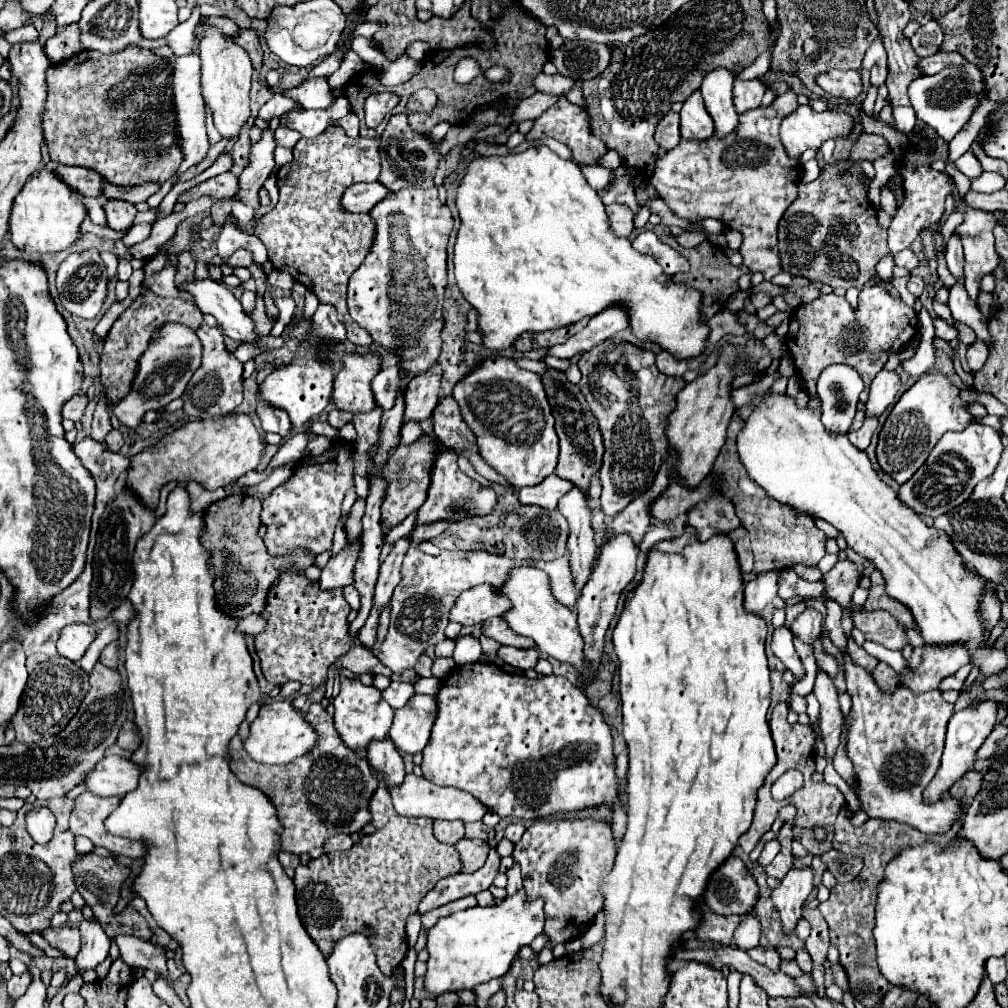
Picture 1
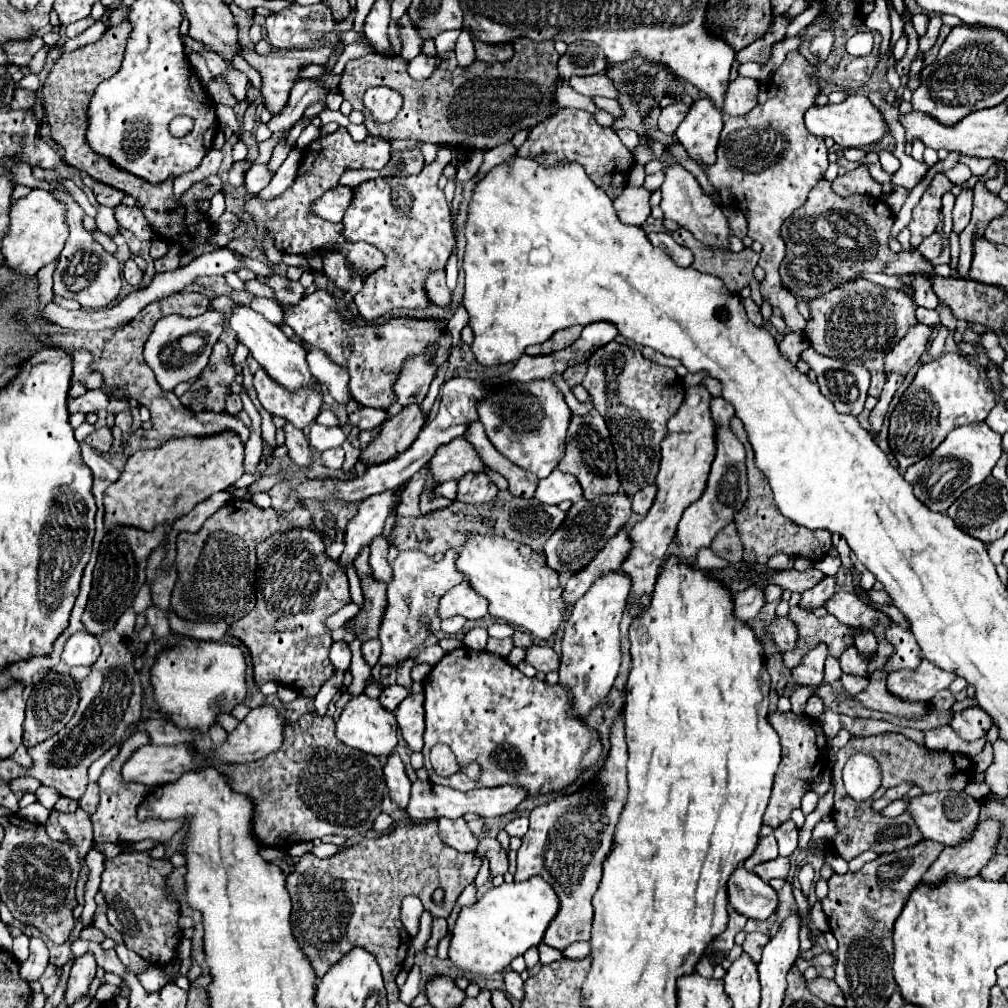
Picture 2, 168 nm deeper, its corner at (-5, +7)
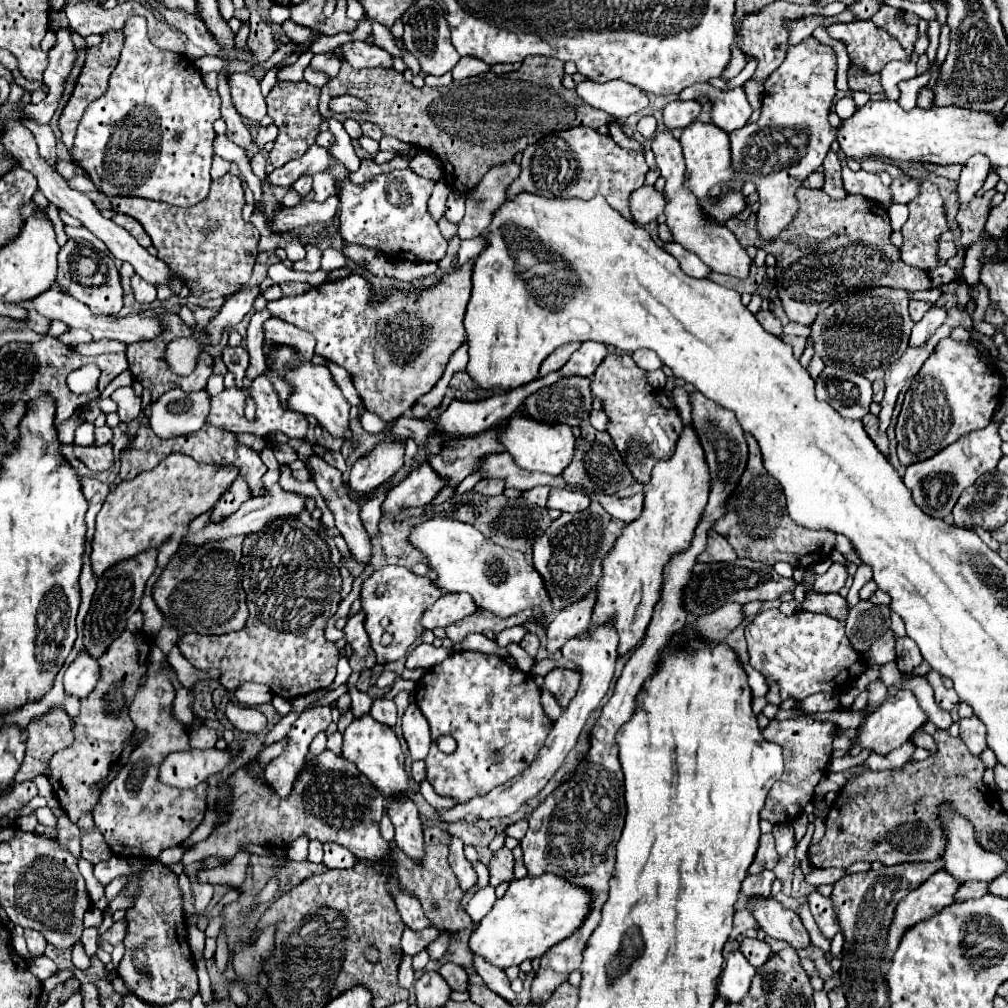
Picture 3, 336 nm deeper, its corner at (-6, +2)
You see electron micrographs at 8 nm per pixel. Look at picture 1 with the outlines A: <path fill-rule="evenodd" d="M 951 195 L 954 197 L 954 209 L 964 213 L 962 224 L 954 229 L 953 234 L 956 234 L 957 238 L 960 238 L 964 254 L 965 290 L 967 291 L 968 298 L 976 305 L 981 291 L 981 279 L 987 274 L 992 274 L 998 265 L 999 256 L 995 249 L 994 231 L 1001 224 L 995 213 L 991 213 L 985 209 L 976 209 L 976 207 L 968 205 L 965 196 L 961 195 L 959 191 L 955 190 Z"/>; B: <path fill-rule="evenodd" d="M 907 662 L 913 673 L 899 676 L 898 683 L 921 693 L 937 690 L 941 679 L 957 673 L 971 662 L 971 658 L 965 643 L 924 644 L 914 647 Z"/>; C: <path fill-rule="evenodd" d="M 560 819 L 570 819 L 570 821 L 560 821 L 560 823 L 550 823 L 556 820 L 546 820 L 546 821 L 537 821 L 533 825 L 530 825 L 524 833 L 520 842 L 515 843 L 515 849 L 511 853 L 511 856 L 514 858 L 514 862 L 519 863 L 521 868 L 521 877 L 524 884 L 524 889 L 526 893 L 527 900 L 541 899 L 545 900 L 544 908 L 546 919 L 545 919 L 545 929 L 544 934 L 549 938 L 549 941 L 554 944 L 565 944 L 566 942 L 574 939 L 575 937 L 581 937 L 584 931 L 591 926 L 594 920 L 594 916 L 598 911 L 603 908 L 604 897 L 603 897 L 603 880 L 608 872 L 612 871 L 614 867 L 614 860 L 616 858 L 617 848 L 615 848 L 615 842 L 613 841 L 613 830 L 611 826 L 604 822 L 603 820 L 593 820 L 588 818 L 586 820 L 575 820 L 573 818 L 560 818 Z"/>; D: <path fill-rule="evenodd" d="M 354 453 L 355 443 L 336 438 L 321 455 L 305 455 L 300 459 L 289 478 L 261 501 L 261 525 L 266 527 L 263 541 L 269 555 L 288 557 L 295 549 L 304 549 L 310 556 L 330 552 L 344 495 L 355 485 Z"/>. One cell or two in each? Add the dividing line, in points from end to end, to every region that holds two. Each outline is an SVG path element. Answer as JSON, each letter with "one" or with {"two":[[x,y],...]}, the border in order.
{"A":"one","B":"one","C":"one","D":"one"}

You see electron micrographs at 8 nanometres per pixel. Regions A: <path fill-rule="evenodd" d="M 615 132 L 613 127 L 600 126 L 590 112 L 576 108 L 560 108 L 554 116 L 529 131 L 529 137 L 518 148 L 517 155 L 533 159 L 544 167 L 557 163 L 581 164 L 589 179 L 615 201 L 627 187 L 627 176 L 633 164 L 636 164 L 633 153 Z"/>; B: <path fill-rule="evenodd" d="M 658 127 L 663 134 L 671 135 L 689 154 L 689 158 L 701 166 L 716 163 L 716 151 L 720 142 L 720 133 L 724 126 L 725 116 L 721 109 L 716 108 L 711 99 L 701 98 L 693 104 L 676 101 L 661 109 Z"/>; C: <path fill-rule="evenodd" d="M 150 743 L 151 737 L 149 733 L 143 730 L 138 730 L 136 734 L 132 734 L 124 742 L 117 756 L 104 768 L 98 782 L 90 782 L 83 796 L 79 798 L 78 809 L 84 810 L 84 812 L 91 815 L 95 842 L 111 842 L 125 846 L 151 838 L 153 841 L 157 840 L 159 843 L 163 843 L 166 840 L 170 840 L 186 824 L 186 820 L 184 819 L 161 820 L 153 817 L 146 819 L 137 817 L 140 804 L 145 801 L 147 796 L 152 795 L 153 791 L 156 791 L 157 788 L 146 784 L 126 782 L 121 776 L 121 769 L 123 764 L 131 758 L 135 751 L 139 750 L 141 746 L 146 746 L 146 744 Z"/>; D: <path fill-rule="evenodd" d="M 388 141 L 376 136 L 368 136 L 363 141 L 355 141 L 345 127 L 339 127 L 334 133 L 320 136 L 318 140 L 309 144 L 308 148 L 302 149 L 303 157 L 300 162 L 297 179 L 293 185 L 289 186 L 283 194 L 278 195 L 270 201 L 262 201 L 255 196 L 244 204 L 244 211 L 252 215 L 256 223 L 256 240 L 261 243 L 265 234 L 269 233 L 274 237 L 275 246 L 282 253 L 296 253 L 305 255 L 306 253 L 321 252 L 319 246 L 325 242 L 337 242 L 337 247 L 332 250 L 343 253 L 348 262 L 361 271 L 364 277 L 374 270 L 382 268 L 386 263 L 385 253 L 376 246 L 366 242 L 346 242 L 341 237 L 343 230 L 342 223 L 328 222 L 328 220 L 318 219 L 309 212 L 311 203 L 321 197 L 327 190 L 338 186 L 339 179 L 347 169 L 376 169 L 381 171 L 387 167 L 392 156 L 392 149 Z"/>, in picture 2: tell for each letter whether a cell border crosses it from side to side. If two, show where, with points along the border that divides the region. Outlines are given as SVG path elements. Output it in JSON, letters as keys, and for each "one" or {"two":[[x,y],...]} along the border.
{"A":"one","B":{"two":[[692,104],[676,127],[674,137]]},"C":{"two":[[98,782],[99,800],[92,815]]},"D":"one"}

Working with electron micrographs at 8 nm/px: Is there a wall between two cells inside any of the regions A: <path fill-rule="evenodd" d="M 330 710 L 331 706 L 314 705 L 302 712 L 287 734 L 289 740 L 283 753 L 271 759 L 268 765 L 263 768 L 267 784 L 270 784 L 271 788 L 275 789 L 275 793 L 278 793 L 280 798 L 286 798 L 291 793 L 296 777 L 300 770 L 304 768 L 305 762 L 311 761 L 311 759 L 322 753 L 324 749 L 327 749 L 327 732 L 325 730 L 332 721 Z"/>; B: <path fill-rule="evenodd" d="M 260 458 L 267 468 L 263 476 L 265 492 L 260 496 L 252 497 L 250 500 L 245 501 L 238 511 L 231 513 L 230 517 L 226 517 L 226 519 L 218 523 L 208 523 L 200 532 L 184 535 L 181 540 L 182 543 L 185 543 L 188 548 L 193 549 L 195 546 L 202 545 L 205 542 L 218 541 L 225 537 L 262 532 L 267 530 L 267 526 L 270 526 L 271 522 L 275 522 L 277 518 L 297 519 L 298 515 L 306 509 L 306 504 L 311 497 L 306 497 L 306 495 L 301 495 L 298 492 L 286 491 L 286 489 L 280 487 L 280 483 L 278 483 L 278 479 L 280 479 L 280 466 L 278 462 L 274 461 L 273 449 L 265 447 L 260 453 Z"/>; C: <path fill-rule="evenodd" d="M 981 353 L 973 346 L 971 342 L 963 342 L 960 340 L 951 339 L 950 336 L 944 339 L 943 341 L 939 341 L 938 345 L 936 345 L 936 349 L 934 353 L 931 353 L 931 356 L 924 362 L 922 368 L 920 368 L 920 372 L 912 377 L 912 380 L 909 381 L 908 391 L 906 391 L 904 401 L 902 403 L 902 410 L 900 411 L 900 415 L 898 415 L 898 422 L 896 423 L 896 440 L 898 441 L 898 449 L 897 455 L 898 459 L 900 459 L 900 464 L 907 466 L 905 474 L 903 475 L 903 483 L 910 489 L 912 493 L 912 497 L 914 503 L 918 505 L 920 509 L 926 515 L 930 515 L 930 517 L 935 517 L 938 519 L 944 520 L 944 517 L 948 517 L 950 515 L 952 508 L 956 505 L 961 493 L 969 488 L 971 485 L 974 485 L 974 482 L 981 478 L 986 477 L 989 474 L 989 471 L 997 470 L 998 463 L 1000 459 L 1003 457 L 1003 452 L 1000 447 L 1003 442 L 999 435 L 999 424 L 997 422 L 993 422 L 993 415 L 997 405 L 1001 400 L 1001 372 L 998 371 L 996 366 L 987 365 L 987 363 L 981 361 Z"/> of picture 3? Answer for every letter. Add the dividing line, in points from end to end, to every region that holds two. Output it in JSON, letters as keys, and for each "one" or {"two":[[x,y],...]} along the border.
{"A":{"two":[[324,730],[311,741],[305,755],[305,761]]},"B":"one","C":{"two":[[992,422],[979,429],[967,432],[940,451],[907,466]]}}

